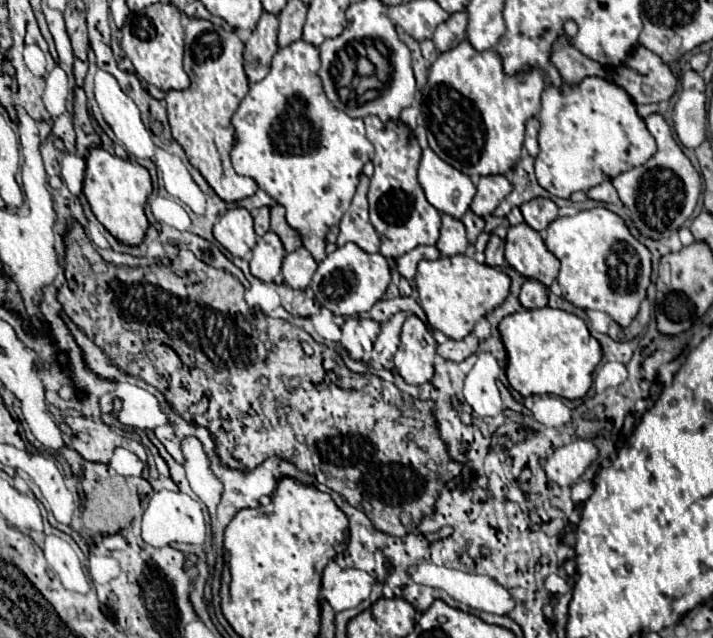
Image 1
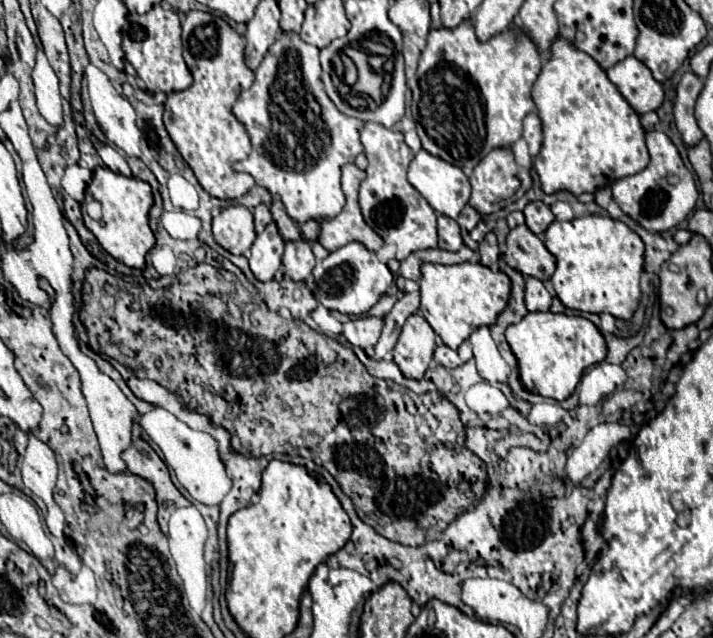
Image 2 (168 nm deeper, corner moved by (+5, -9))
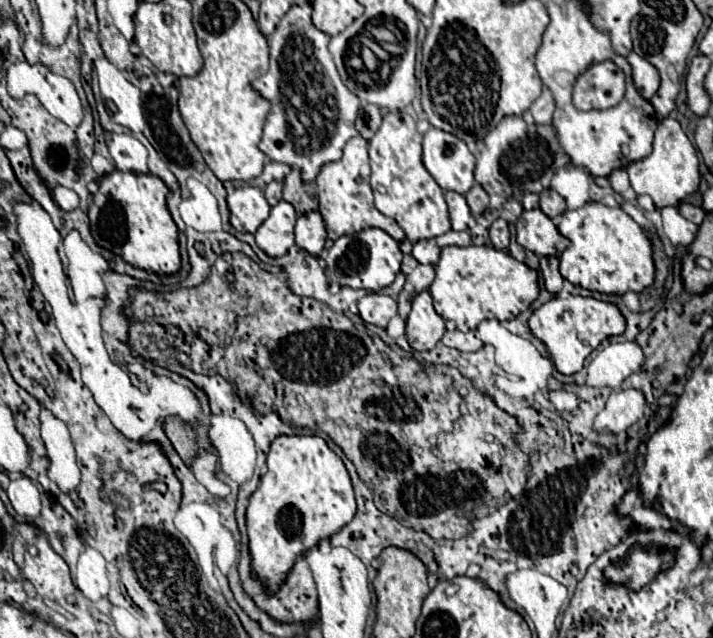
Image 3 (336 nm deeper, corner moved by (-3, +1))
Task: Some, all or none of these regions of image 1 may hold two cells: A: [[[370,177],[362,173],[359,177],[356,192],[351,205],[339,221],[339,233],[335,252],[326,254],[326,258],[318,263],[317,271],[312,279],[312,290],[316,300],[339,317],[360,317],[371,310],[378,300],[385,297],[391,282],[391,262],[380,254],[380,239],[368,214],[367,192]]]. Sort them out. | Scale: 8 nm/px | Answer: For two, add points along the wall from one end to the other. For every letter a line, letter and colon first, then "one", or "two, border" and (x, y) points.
A: two, border (339, 247), (347, 241), (352, 241), (366, 251), (379, 252)

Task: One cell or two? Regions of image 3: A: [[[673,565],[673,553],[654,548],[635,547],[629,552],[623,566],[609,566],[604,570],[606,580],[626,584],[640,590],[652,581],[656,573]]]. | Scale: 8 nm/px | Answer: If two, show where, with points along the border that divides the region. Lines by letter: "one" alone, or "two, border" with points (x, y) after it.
A: one

